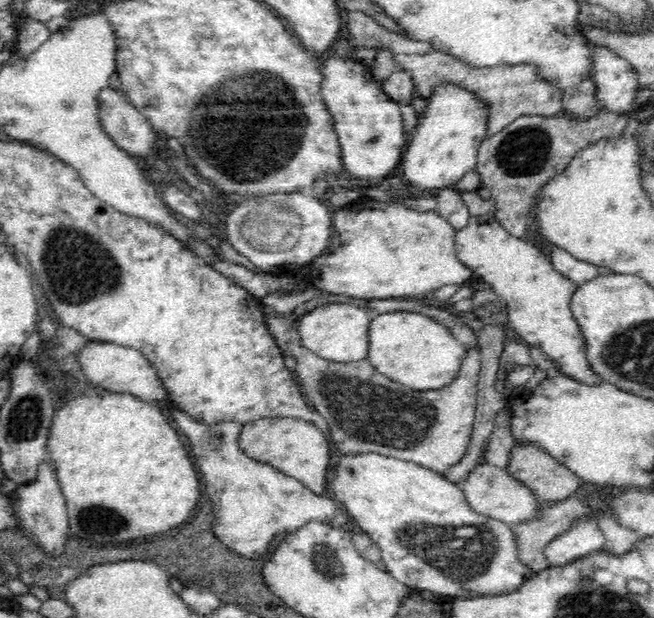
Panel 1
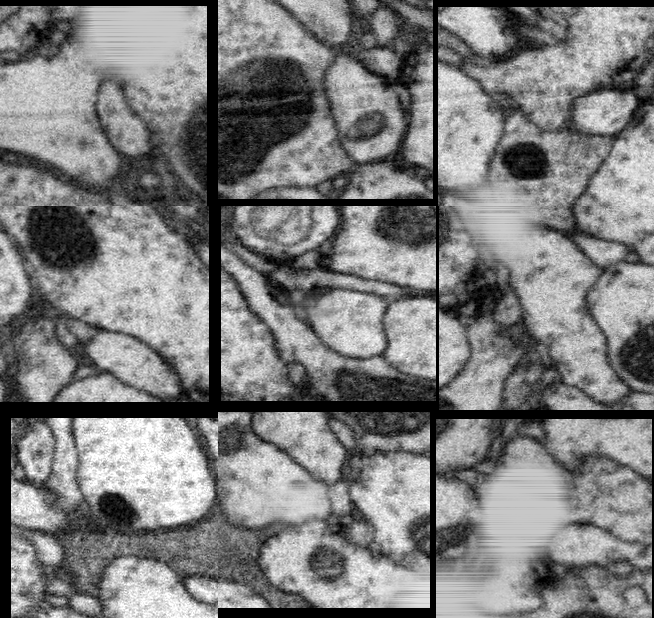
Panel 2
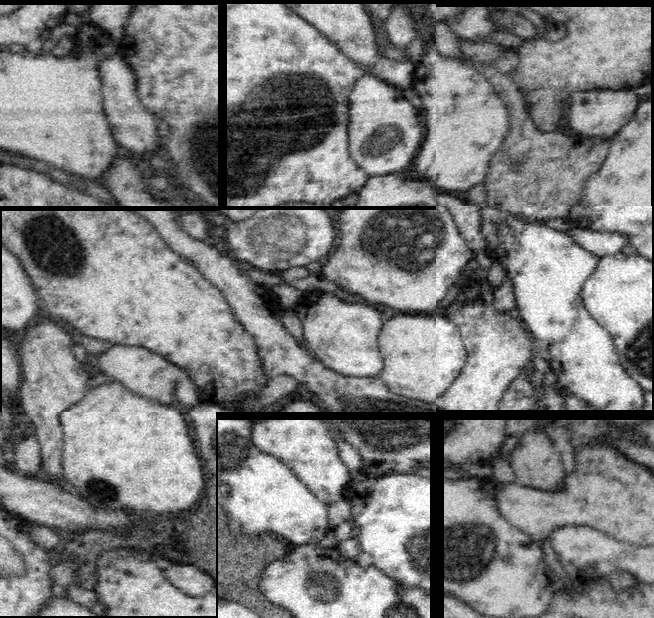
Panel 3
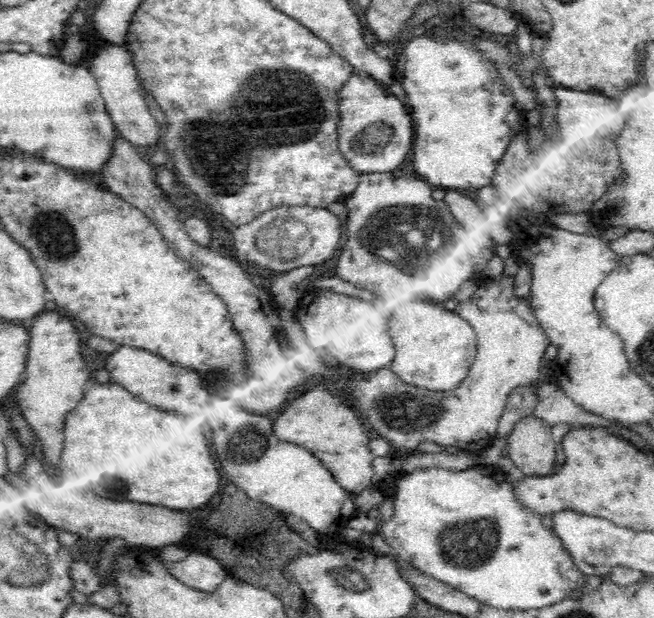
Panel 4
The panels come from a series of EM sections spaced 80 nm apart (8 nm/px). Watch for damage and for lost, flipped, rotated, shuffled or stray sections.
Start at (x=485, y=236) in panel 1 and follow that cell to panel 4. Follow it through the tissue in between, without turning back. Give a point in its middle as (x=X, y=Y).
(x=591, y=366)

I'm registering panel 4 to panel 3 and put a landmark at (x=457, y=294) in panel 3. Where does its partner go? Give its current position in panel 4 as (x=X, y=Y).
(x=470, y=290)

